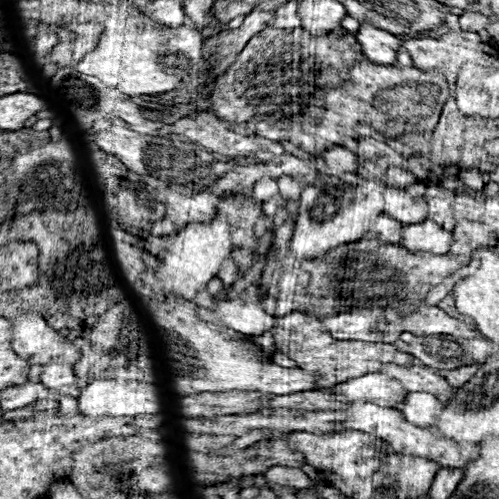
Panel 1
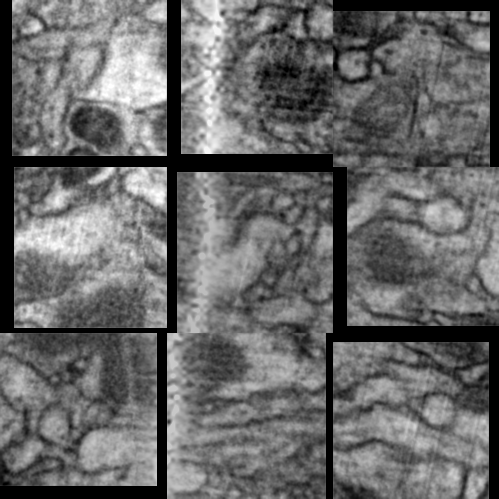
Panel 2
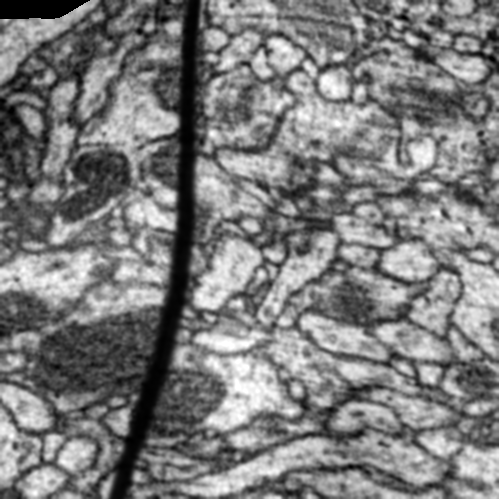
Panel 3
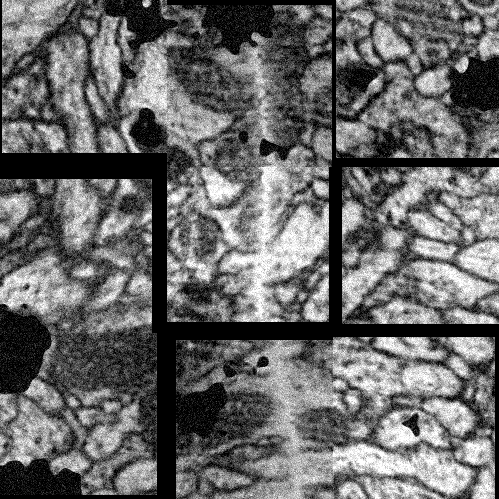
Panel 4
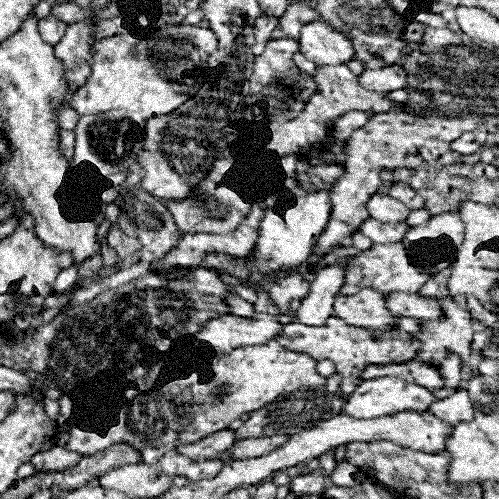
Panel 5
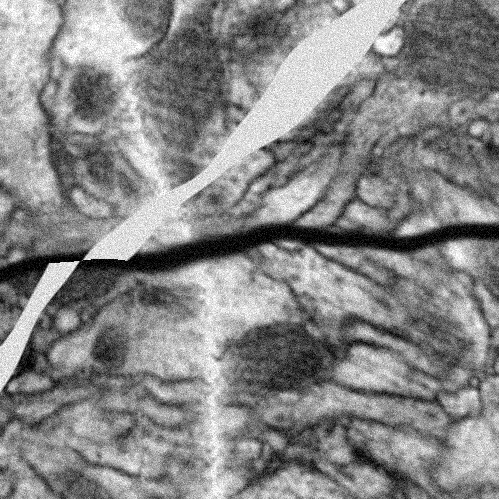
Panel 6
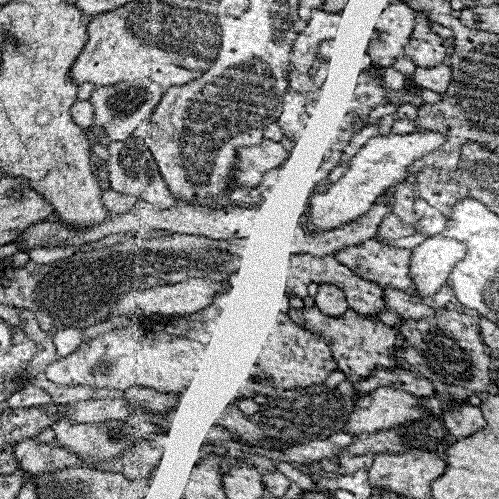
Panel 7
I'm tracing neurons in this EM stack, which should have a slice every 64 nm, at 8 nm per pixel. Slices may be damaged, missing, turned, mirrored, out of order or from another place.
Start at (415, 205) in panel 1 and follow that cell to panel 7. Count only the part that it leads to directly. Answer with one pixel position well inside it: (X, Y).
(402, 201)

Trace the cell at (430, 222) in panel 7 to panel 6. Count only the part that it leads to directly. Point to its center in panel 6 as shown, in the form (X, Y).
(398, 189)

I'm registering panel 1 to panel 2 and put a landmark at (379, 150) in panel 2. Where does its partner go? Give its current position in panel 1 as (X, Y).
(395, 147)

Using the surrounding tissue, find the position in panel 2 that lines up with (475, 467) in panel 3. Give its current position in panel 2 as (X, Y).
(465, 432)

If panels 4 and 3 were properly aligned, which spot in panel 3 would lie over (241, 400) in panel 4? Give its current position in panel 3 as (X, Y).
(178, 386)

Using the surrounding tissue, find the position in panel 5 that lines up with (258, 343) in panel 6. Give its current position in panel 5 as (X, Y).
(277, 404)

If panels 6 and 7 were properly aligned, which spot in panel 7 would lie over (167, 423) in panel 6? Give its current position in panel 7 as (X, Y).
(163, 430)

